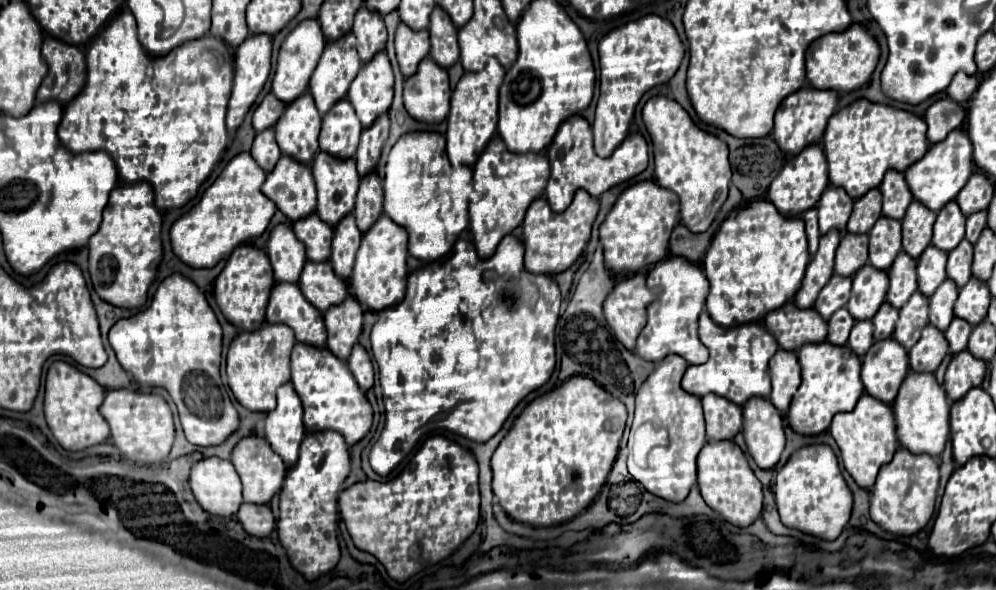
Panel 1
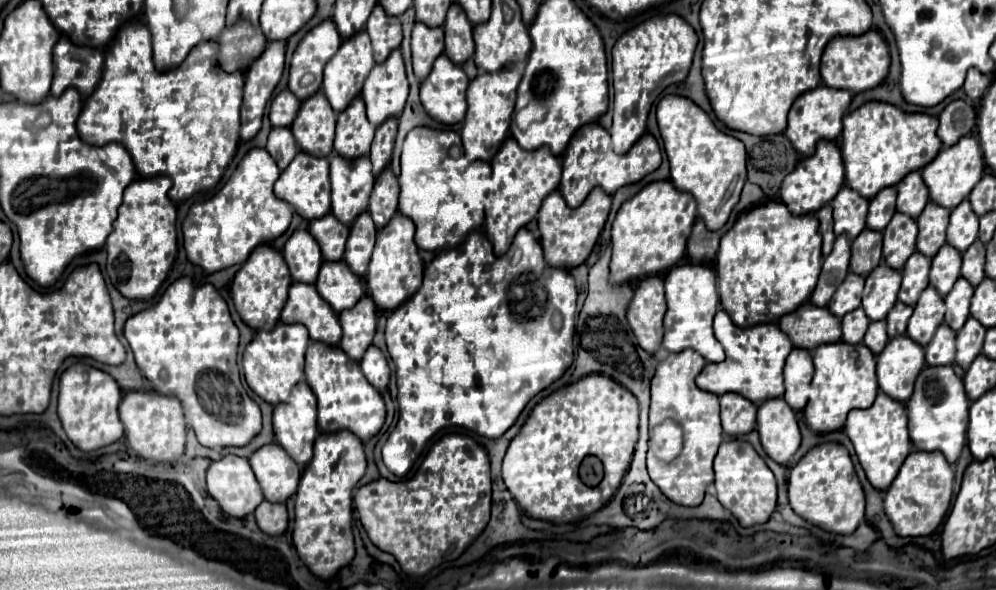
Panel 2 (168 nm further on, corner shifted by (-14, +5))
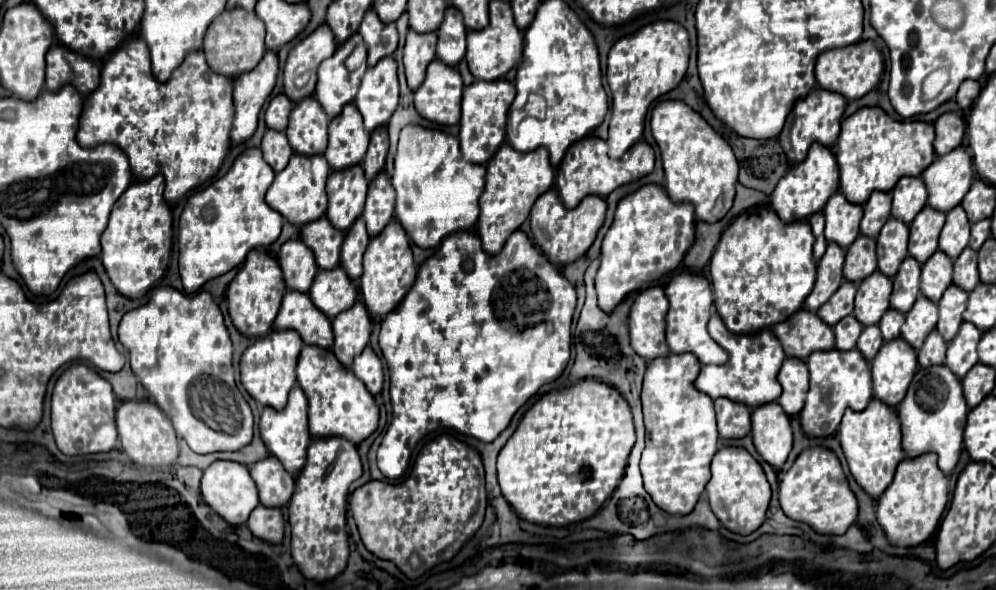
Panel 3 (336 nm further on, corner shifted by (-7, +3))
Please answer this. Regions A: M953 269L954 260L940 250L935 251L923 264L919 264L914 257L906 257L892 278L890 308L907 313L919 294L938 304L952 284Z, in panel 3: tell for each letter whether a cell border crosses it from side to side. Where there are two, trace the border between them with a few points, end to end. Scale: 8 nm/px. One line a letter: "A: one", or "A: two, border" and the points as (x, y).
A: two, border (922, 264), (919, 275), (920, 293)

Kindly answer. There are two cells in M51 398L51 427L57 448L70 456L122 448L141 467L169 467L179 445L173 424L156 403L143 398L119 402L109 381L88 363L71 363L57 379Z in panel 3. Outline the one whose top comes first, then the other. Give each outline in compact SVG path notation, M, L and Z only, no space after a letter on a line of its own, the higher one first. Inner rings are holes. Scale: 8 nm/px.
M71 363L56 382L52 392L50 416L53 436L61 453L70 456L87 455L109 452L119 447L116 426L116 406L119 401L116 400L109 381L98 375L98 372L88 363Z
M143 398L119 402L116 406L116 426L119 448L122 448L133 463L141 467L169 467L175 463L179 445L173 424L156 403Z

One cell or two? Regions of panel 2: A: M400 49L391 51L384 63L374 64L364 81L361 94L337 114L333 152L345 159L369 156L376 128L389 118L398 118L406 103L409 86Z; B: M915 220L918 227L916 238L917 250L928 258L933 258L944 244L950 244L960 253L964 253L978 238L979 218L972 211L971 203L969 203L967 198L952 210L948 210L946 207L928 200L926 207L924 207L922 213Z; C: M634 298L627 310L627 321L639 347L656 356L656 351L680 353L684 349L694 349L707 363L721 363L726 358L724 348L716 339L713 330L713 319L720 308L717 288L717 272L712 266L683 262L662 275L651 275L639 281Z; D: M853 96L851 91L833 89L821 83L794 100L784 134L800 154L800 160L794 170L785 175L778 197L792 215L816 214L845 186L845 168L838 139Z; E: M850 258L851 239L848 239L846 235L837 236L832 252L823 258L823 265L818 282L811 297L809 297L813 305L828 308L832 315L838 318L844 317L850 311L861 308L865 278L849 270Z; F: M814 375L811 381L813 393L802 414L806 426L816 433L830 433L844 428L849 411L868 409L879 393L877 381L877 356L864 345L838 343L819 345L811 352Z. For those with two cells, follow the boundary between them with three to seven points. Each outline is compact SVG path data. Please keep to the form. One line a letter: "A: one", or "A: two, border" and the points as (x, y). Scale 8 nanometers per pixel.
A: two, border (361, 95), (366, 118), (376, 127)
B: two, border (951, 210), (946, 227), (947, 243)
C: two, border (663, 277), (666, 309), (662, 320), (664, 329), (661, 340), (662, 350)
D: two, border (837, 141), (834, 139), (822, 139), (815, 146), (815, 150), (811, 154), (800, 157)
E: two, border (849, 270), (829, 299), (827, 307)
F: one

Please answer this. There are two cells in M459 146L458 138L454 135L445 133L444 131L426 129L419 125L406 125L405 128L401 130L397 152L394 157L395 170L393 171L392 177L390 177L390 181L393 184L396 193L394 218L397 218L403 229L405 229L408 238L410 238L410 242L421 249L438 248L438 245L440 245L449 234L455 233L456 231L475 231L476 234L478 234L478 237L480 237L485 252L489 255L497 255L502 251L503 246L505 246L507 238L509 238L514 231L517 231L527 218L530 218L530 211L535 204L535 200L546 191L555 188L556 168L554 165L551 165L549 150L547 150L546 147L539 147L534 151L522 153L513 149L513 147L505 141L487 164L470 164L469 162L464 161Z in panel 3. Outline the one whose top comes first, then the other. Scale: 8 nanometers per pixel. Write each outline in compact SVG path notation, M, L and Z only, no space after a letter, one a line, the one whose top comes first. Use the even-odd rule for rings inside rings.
M406 125L399 137L394 157L394 171L390 181L396 199L394 218L399 220L410 242L421 249L438 248L438 245L456 231L475 231L479 219L479 197L484 191L486 164L470 164L464 161L457 137L440 130L426 129L419 125Z
M507 141L501 144L486 164L484 191L479 197L480 214L475 226L475 232L487 254L497 255L502 251L507 238L530 218L535 200L555 188L555 179L556 168L551 165L546 147L522 153L513 149Z

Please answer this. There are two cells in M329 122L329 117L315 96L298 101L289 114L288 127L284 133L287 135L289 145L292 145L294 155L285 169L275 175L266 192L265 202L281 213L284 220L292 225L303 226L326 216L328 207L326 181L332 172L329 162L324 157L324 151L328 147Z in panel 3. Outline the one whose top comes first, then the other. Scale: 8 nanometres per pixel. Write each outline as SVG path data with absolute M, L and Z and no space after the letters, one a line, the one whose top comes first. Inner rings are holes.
M315 96L294 104L286 127L289 145L300 155L321 155L328 147L329 117Z
M294 153L289 164L274 177L265 195L265 202L269 207L283 215L284 220L292 225L303 226L310 221L326 216L328 197L326 195L326 181L332 172L329 162L321 155L300 155Z

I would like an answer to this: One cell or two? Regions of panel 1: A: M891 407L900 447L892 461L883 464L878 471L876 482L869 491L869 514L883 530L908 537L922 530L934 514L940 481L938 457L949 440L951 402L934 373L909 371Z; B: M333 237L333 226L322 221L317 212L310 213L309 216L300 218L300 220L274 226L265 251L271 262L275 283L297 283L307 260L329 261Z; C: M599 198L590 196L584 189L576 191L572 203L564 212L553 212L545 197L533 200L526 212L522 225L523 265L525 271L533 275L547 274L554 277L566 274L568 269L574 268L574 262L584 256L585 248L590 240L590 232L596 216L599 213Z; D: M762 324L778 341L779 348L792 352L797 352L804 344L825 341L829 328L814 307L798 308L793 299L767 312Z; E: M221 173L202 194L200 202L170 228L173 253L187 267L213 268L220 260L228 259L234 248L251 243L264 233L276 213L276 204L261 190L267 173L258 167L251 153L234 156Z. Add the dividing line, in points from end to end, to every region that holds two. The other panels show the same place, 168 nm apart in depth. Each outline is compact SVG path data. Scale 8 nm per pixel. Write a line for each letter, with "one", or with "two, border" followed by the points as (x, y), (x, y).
A: two, border (900, 446), (916, 454), (927, 453), (937, 459)
B: two, border (290, 223), (293, 233), (303, 243), (307, 259)
C: one
D: one
E: one

